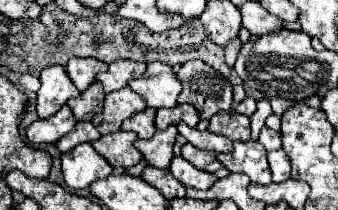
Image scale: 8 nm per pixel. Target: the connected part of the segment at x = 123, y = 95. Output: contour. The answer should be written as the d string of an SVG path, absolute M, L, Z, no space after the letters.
M129 86L117 90L117 92L111 92L105 96L105 106L103 106L103 112L93 116L93 124L95 128L99 130L99 134L113 134L113 132L119 132L121 130L121 124L125 118L129 118L131 114L135 112L141 112L145 110L145 100L129 90Z

